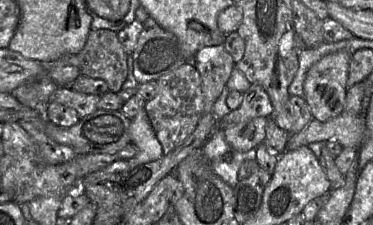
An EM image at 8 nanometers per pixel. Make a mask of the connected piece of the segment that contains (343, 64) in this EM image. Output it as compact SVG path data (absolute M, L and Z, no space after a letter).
M347 51L330 53L308 70L303 89L313 118L325 122L345 111L351 57Z

